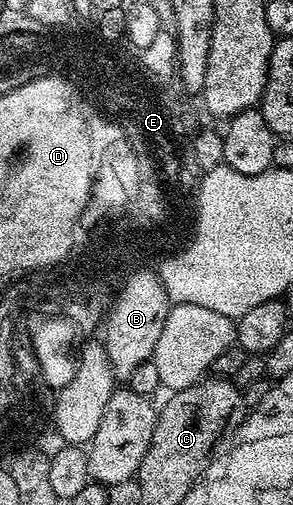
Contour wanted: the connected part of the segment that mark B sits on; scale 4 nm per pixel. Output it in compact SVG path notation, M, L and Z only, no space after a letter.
M144 268L129 274L124 279L123 286L117 289L105 317L107 330L101 333L111 369L119 379L130 379L141 363L154 358L157 338L161 336L161 327L165 327L165 319L173 304L157 273Z

